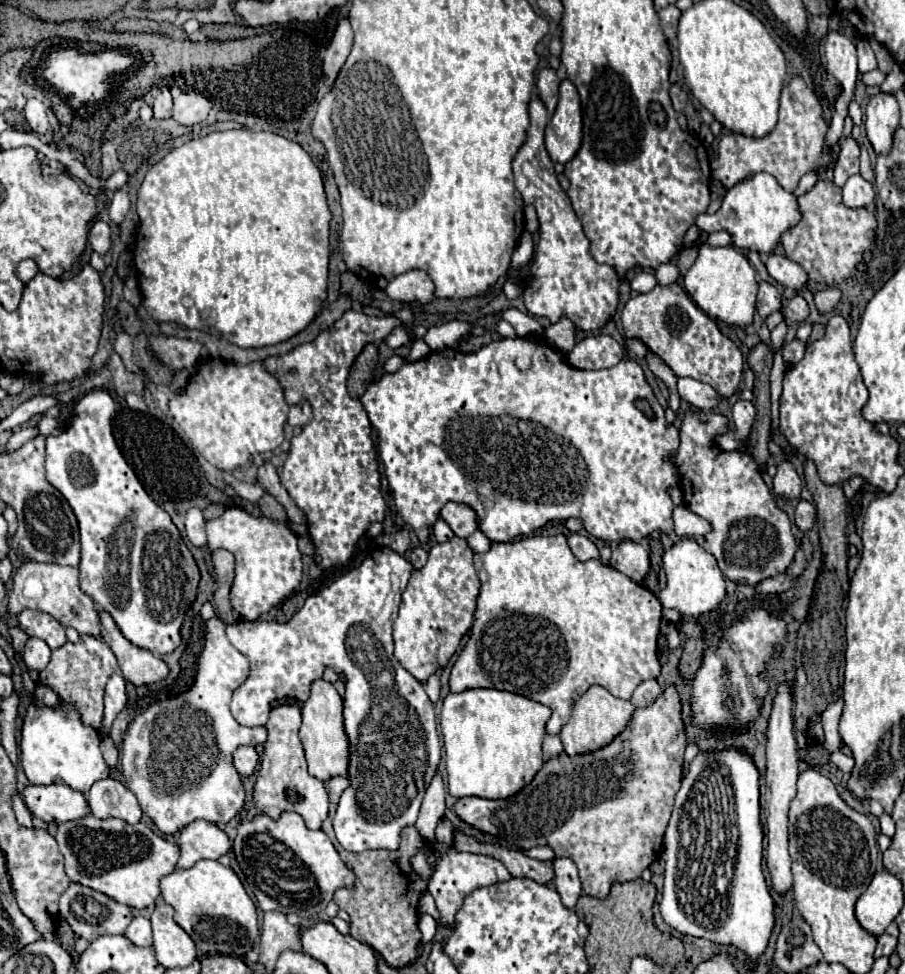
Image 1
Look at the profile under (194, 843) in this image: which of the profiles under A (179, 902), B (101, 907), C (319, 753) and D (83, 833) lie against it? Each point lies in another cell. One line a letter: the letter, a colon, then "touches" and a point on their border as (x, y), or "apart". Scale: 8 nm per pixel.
A: touches (197, 862)
B: apart
C: apart
D: touches (178, 853)

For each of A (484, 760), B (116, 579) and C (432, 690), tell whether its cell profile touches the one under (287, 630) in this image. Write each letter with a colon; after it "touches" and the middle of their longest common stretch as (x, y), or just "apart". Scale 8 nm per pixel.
A: touches (439, 736)
B: apart
C: touches (427, 695)

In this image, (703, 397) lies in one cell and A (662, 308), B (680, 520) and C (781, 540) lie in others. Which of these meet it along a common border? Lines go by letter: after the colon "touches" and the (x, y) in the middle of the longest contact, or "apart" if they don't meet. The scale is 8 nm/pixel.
A: touches (703, 382)
B: apart
C: touches (702, 411)

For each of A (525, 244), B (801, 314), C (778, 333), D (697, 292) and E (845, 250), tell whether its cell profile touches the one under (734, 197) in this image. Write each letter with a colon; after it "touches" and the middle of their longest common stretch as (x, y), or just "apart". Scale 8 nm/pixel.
A: apart
B: apart
C: apart
D: touches (738, 249)
E: touches (795, 223)

